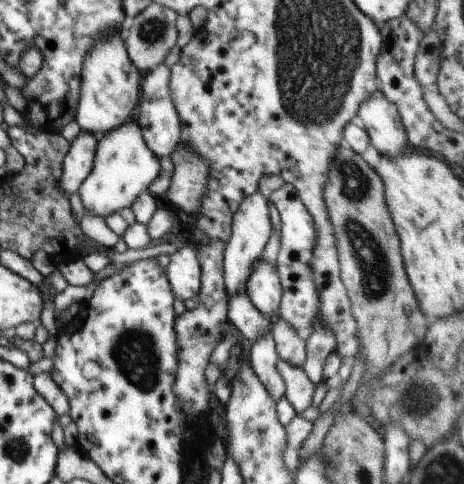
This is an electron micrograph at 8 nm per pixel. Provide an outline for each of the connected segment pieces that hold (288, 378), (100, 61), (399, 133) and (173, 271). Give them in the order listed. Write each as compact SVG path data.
M280 359L276 369L285 383L286 400L296 411L296 416L302 415L302 412L309 410L313 403L314 384L309 382L302 367L291 366Z
M113 33L103 40L106 42L99 41L84 60L75 119L82 131L98 139L135 117L134 108L139 104L142 82L141 72L131 62L120 33Z
M379 92L359 105L356 121L364 128L378 153L397 157L410 148L396 104Z
M193 244L177 245L178 249L170 256L165 274L174 297L180 301L195 298L201 290L201 266L197 248Z

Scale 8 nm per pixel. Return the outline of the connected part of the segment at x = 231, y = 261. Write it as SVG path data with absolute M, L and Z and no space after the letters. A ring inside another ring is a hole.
M259 191L244 198L238 211L234 214L231 236L226 240L223 255L223 280L229 298L246 287L246 282L250 279L255 264L262 258L272 230L268 200Z

